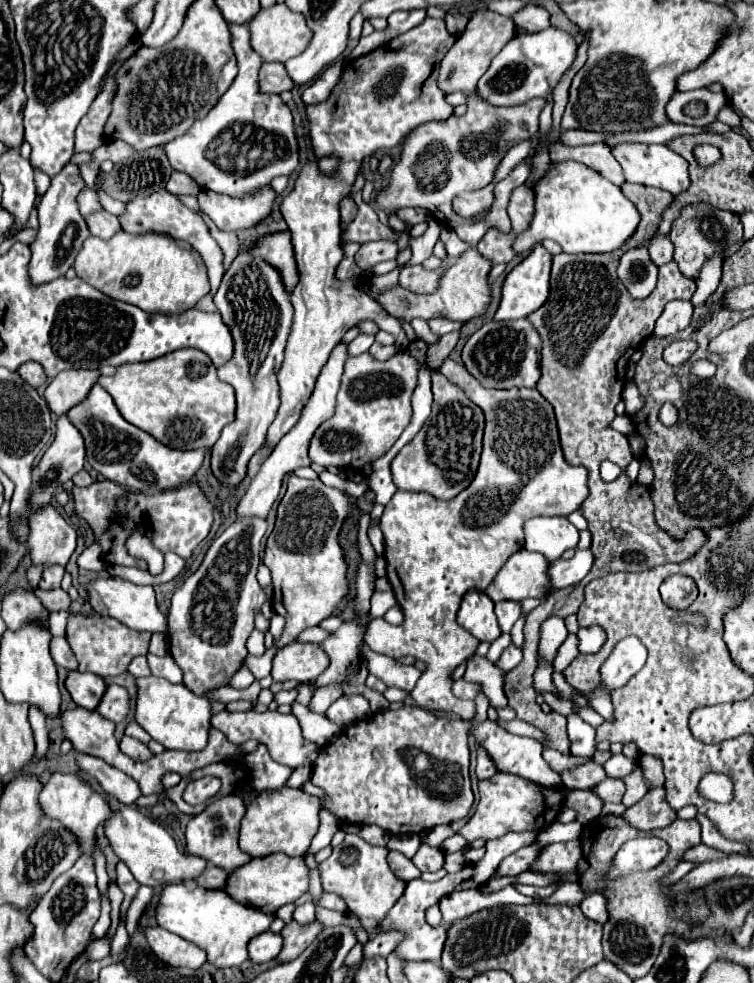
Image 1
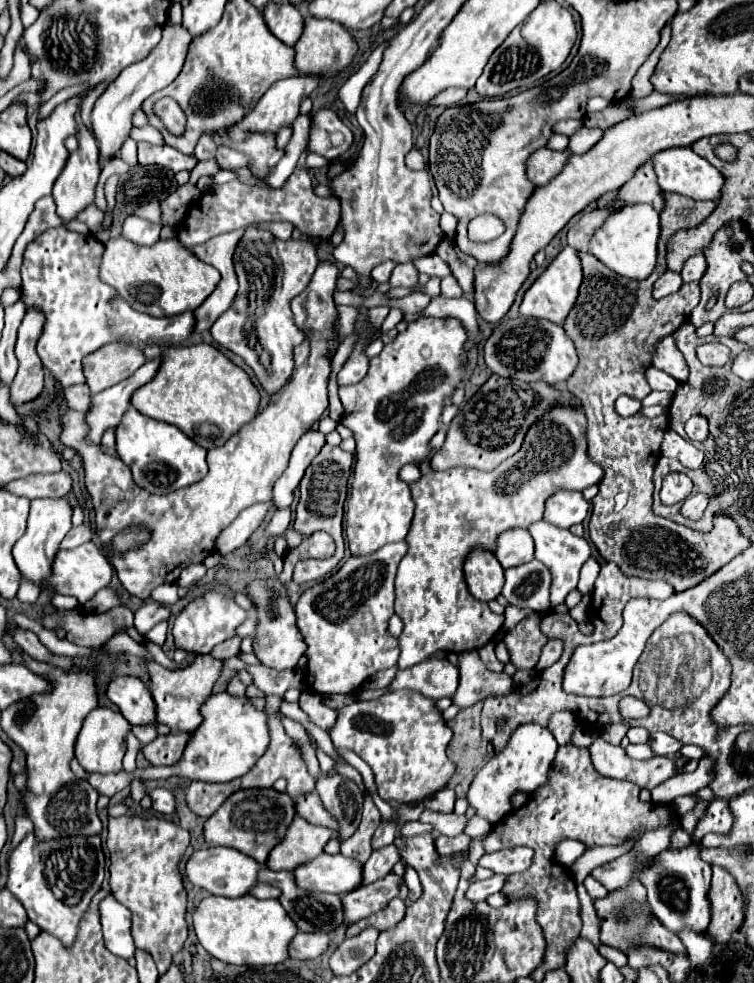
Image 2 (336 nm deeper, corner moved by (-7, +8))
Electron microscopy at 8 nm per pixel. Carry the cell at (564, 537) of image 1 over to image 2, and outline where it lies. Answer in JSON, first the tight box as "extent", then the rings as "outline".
{"extent":[543,490,589,528],"outline":[[[559,490],[545,502],[543,518],[559,528],[571,528],[573,524],[579,524],[585,520],[589,510],[589,504],[585,502],[581,492],[571,490]]]}

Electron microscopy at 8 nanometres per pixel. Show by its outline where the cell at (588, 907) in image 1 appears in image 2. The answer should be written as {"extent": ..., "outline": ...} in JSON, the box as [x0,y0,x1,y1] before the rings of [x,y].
{"extent":[585,878,609,900],"outline":[[[585,878],[585,888],[587,888],[587,892],[589,892],[589,896],[593,898],[593,900],[599,900],[599,898],[605,898],[607,894],[609,894],[609,890],[607,888],[603,888],[603,884],[599,884],[599,882],[595,882],[595,878]]]}

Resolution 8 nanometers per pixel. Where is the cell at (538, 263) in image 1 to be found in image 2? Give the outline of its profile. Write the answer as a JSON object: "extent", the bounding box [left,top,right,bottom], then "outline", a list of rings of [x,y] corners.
{"extent":[521,246,583,326],"outline":[[[565,246],[559,256],[547,266],[547,270],[533,282],[533,286],[525,292],[523,302],[521,302],[521,314],[531,316],[531,318],[543,318],[549,322],[555,322],[563,326],[567,314],[571,312],[571,306],[575,304],[575,296],[579,294],[579,286],[583,282],[583,268],[577,250],[571,246]]]}

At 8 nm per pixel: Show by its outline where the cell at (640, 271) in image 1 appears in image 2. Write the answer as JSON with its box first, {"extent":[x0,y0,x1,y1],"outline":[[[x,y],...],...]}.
{"extent":[653,270,683,300],"outline":[[[667,270],[657,282],[655,282],[655,290],[653,290],[653,296],[659,300],[659,298],[665,298],[665,296],[671,296],[675,292],[679,292],[683,286],[683,280],[679,274]]]}

